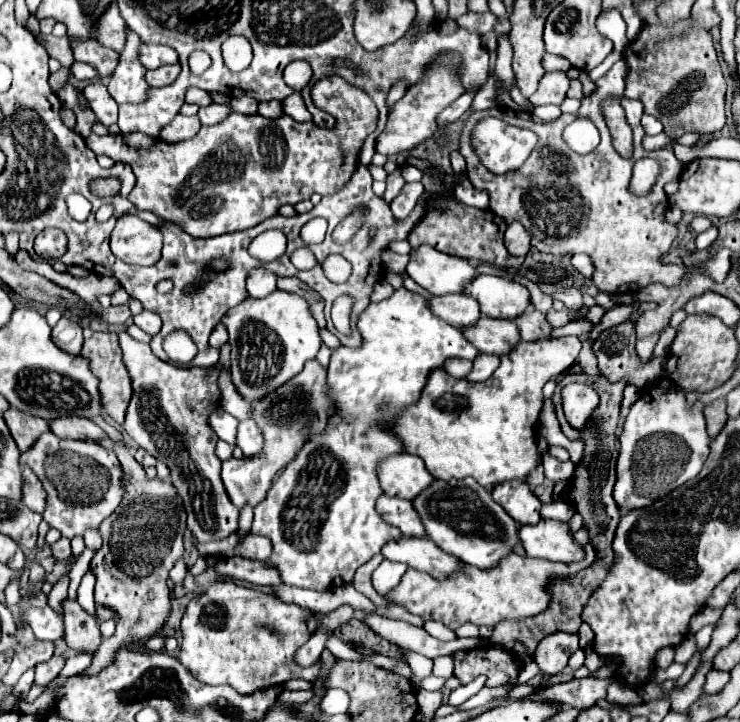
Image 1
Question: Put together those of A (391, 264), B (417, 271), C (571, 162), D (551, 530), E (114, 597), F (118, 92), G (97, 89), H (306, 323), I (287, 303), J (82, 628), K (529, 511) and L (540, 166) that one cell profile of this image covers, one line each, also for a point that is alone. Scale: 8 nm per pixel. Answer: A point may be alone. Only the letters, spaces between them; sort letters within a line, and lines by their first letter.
A
B
C L
D
E
F
G
H I
J
K

